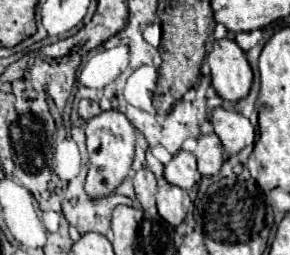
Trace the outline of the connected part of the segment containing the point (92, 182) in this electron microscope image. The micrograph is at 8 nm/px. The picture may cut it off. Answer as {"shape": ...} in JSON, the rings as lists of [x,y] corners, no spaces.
{"shape":[[[106,110],[86,122],[86,146],[88,146],[88,162],[90,170],[86,176],[86,190],[90,198],[102,198],[116,190],[116,186],[130,176],[132,158],[134,158],[134,142],[136,130],[130,120],[120,110]]]}

